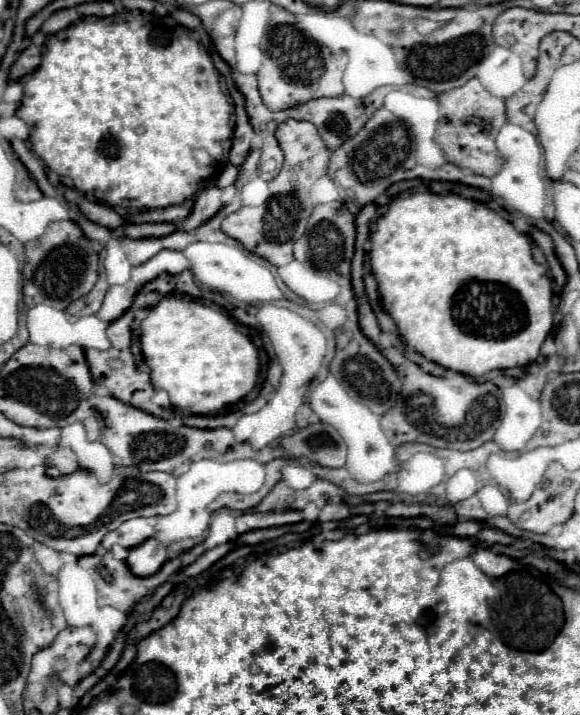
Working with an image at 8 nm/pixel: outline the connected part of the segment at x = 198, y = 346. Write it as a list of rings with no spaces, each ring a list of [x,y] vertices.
[[[184,295],[181,298],[162,297],[154,307],[150,307],[146,319],[140,325],[140,347],[146,365],[150,367],[152,385],[164,389],[170,395],[170,403],[176,409],[194,409],[194,413],[208,415],[218,413],[226,405],[232,405],[246,397],[256,381],[260,371],[258,349],[252,341],[236,331],[236,323],[224,315],[220,308],[205,303],[203,300]]]

